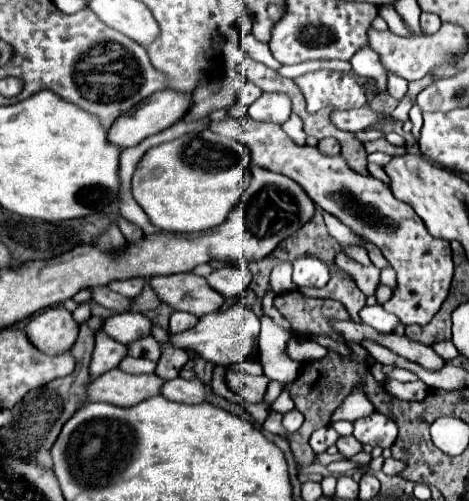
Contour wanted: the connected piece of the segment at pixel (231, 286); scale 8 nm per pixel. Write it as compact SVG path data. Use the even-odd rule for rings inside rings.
M226 265L220 269L214 269L206 281L212 289L216 289L222 297L238 297L244 287L250 285L250 271L236 265Z

